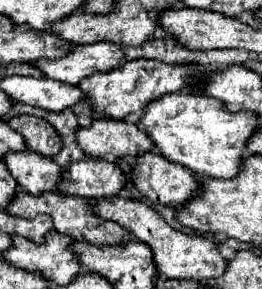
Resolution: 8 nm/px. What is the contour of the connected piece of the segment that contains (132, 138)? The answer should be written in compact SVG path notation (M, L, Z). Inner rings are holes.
M93 119L89 127L75 131L75 139L85 155L97 159L135 157L153 149L153 141L135 123L115 119Z

